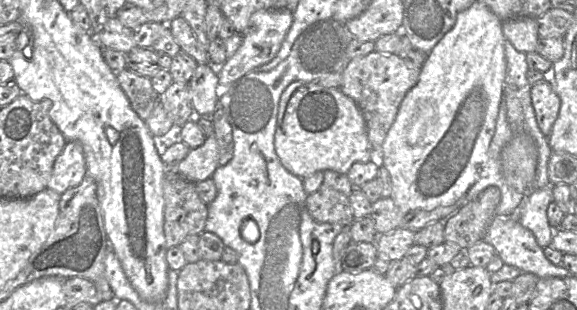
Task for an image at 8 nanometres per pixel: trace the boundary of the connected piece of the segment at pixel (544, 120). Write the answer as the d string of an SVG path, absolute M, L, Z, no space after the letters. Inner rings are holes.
M550 77L532 86L530 95L538 127L548 137L560 109L560 98Z

